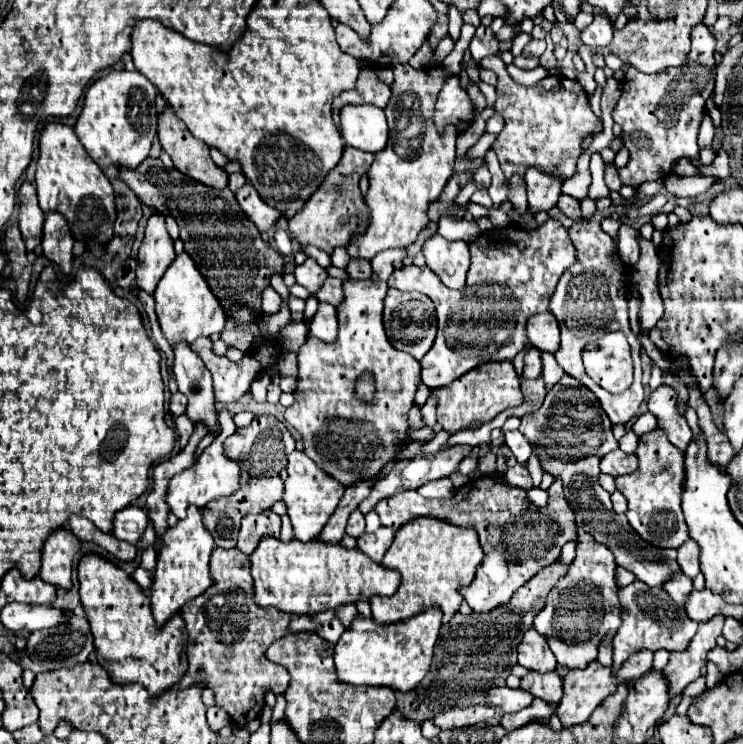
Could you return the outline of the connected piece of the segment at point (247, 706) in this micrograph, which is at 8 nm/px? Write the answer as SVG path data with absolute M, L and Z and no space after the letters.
M215 548L211 554L211 578L213 586L207 588L201 596L183 606L181 618L187 628L187 660L189 670L177 684L179 688L189 688L191 684L203 684L215 692L215 704L223 708L235 726L247 726L251 720L259 716L265 708L265 692L273 692L275 696L285 694L289 684L289 672L279 664L273 664L265 658L265 650L279 638L289 634L291 616L275 610L275 608L259 608L253 602L253 584L249 574L249 556L239 552L237 548L225 550Z

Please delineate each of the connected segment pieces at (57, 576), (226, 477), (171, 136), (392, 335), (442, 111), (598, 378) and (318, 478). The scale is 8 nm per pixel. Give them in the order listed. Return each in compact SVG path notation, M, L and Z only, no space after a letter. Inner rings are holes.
M65 528L53 532L43 546L43 564L39 578L57 588L71 588L73 558L81 550L81 542Z
M219 438L209 448L205 448L205 452L199 456L199 460L189 470L179 472L169 480L165 502L167 502L169 510L179 520L183 520L187 506L193 504L197 508L205 508L211 500L231 496L233 492L237 492L237 488L239 488L239 472L241 472L239 464L223 456L223 438Z
M165 108L159 116L159 142L171 156L175 168L185 176L217 190L227 186L227 174L209 158L209 146L197 140L187 126L173 116L171 108Z
M389 290L387 298L385 298L383 320L385 320L385 332L389 336L389 342L397 350L403 350L403 352L411 354L415 360L421 360L429 352L429 348L435 340L435 332L437 332L437 318L435 318L435 306L427 296L415 294L415 298L411 298L411 296L407 296L399 290ZM411 306L419 306L419 310L411 310ZM427 312L433 312L433 324L419 316L419 314L427 316ZM413 314L417 314L417 316L413 316Z
M457 76L450 77L439 92L435 104L435 126L439 132L445 132L447 124L455 128L459 122L471 124L475 118L475 104L471 102L467 90L464 90Z
M622 332L607 333L587 344L583 352L585 372L603 390L621 394L633 382L633 361L630 345ZM617 362L617 372L613 370Z
M291 452L289 464L287 464L289 478L285 480L285 492L283 492L283 504L287 506L287 516L293 526L293 536L299 538L299 542L315 540L317 534L323 530L327 520L331 518L333 510L337 508L345 488L327 476L313 460L309 460L303 452Z

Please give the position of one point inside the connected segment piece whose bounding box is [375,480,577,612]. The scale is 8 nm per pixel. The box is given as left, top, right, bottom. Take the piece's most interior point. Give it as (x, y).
(518, 540)

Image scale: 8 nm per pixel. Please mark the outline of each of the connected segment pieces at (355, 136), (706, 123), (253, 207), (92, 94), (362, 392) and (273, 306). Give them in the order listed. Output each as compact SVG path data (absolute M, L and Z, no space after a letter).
M345 106L341 110L341 136L347 146L371 154L381 152L389 140L385 112L375 106Z
M705 114L703 124L701 124L701 132L699 132L699 148L701 150L711 148L711 140L713 140L713 122L711 122L711 116Z
M245 184L243 188L239 188L237 194L235 194L235 198L237 198L237 202L241 204L243 212L247 214L247 218L249 218L261 232L271 230L271 228L277 224L277 220L283 216L279 210L267 206L267 204L259 198L259 194L255 192L255 188L253 188L251 184Z
M111 70L111 76L97 80L87 90L75 132L99 168L137 168L149 156L153 138L157 136L155 96L157 90L145 76L127 70Z
M363 374L363 376L359 378L355 390L357 390L357 396L359 396L359 398L371 400L371 396L373 396L373 392L375 392L375 388L373 388L373 378L367 376L367 374Z
M269 286L263 292L263 312L265 314L275 314L281 308L281 296Z

